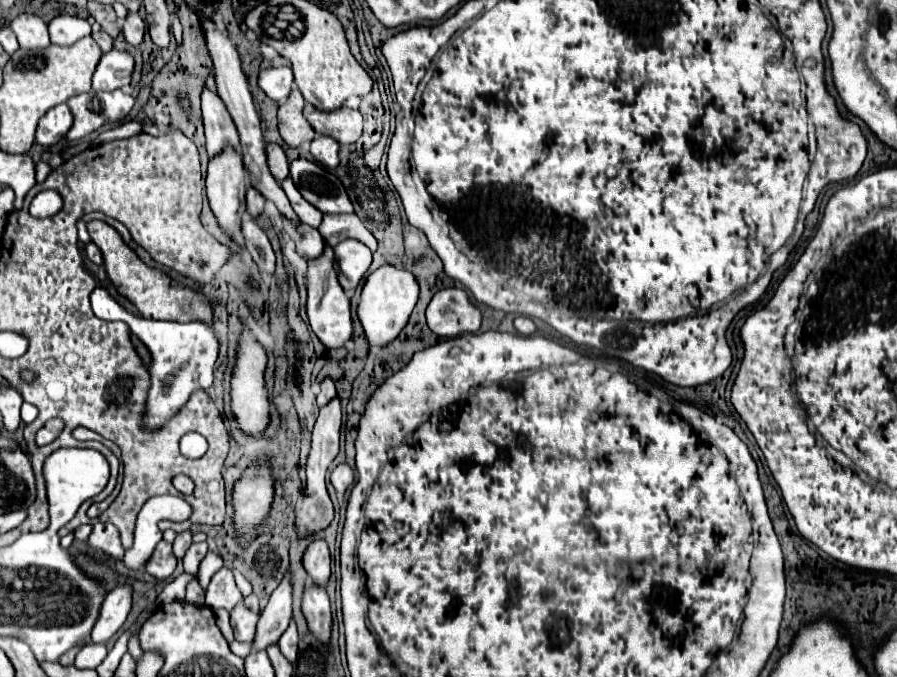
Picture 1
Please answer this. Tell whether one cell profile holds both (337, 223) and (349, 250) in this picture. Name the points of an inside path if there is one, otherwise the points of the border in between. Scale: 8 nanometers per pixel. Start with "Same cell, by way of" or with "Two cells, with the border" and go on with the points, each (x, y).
Two cells, with the border (333, 247), (342, 241), (357, 239), (365, 244), (365, 246), (368, 246), (372, 253)

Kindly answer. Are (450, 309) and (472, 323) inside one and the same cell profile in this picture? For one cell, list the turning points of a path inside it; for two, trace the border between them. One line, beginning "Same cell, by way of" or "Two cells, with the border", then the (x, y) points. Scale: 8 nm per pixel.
Same cell, by way of (465, 310)

